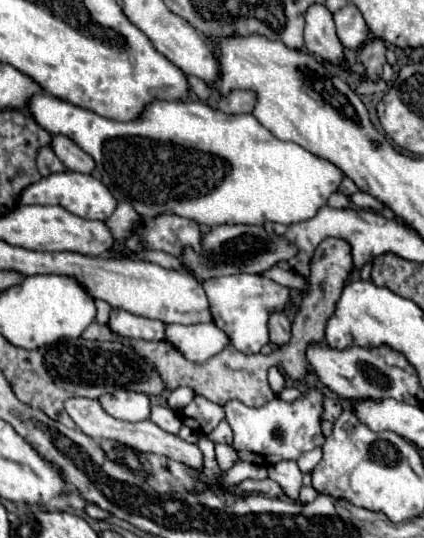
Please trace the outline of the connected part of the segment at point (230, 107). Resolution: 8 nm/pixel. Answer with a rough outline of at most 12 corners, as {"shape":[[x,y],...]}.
{"shape":[[235,90],[217,102],[225,114],[253,112],[255,94]]}

